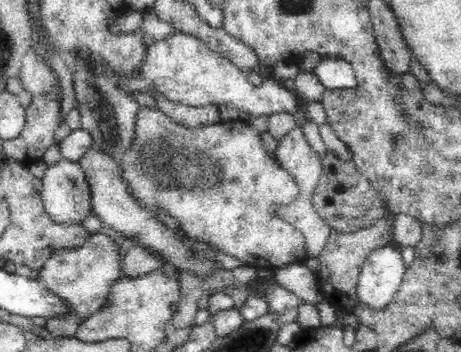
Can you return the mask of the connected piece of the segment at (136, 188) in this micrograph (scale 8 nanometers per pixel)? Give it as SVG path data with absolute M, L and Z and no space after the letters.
M139 109L137 111L137 123L135 123L135 137L133 137L133 145L131 145L131 151L129 153L125 153L123 157L119 157L117 159L117 163L121 165L121 173L123 173L123 179L125 179L125 183L129 185L129 189L131 189L131 195L145 207L145 211L147 213L151 213L153 217L155 217L155 213L153 213L153 209L157 209L157 207L161 207L161 209L165 209L165 211L169 211L169 215L171 217L175 217L177 221L179 221L179 229L183 231L183 235L187 235L189 239L193 239L193 241L203 241L203 243L207 243L207 245L211 245L213 249L217 249L219 253L223 253L223 255L231 255L231 257L237 257L237 259L241 259L241 261L245 261L249 267L255 267L255 269L277 269L277 267L283 267L283 265L291 265L291 263L303 263L305 261L305 253L307 253L307 241L305 241L305 237L303 237L303 233L301 231L297 231L295 229L295 225L291 225L291 223L287 223L287 221L283 221L279 215L277 215L277 211L281 209L281 207L287 207L287 205L291 205L297 197L299 197L299 185L297 185L297 181L293 179L293 175L287 171L287 169L283 169L281 165L279 165L279 161L277 161L277 157L273 157L273 155L269 155L265 149L263 149L263 143L261 143L261 135L263 133L259 133L257 129L253 129L251 125L247 125L247 123L243 123L243 121L221 121L221 123L217 123L217 125L205 125L205 127L197 127L197 129L191 129L191 127L183 127L183 125L179 125L179 123L175 123L169 115L165 115L165 113L161 113L161 111L151 111L151 109Z

